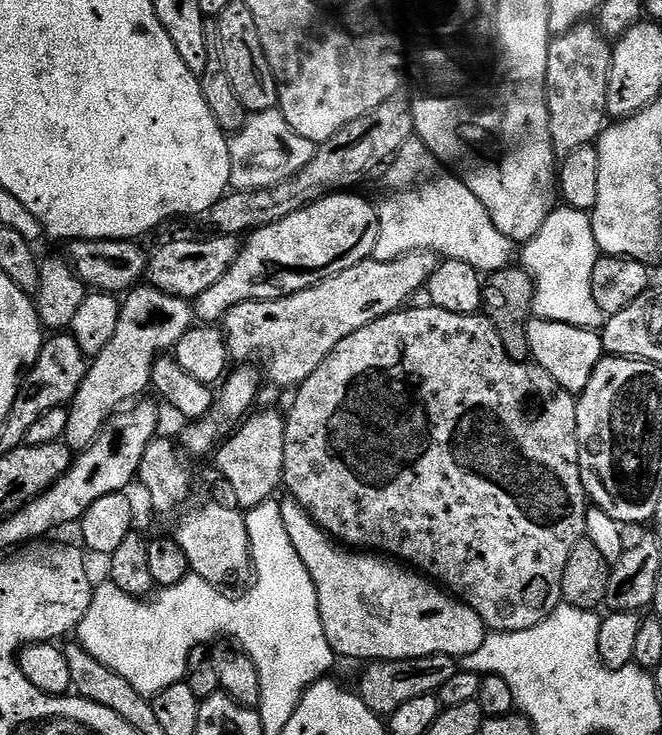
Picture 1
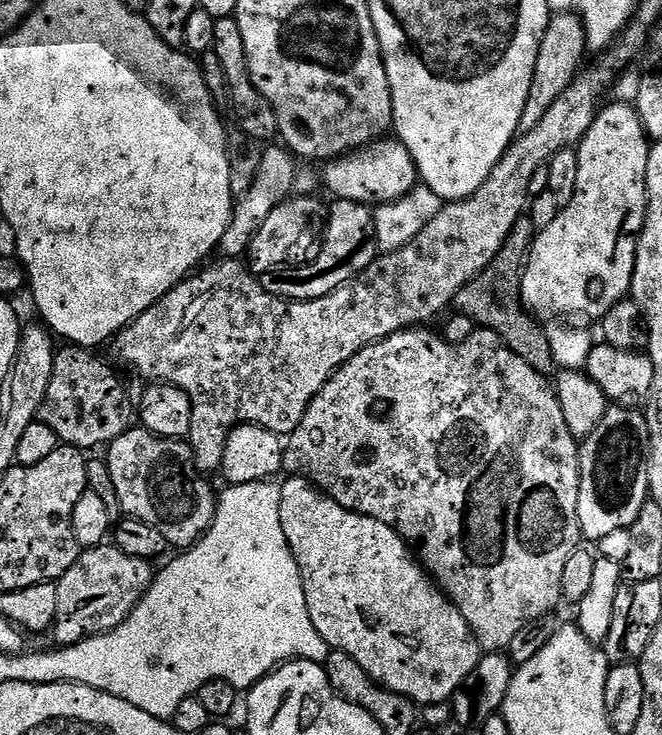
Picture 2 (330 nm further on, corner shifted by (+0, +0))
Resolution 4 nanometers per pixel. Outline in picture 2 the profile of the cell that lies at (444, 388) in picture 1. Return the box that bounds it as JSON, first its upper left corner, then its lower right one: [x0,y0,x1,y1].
[284,326,582,653]

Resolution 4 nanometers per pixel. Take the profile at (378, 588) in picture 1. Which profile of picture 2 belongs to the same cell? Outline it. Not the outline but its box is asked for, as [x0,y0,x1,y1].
[278,475,482,706]

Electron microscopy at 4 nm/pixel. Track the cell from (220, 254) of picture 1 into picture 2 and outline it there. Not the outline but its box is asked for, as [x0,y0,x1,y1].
[246,194,326,278]

